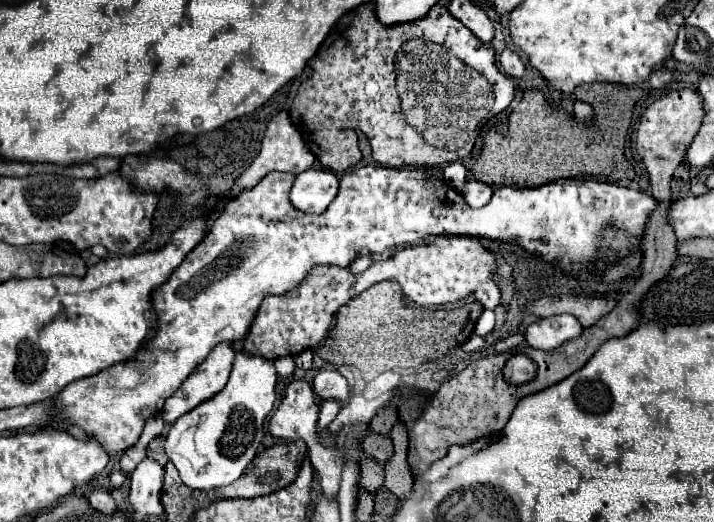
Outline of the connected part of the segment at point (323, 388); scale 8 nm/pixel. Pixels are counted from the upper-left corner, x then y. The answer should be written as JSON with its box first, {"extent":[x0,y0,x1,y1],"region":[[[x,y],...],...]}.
{"extent":[312,369,350,401],"region":[[[336,369],[330,371],[320,371],[314,381],[312,387],[316,391],[316,395],[320,399],[336,399],[336,401],[348,401],[350,399],[350,387],[346,377],[342,377]]]}

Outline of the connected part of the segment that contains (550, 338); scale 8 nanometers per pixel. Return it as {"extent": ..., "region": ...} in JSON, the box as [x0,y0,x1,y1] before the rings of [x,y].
{"extent":[526,315,582,349],"region":[[[552,315],[530,323],[526,329],[526,341],[536,349],[552,349],[572,337],[578,337],[582,331],[582,325],[578,325],[572,315]]]}

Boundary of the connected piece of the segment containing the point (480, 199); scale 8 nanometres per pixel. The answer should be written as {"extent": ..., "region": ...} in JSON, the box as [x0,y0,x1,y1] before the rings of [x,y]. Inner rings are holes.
{"extent":[462,179,492,207],"region":[[[470,179],[470,181],[466,181],[466,185],[462,189],[462,197],[466,199],[466,203],[470,207],[482,207],[482,205],[486,205],[490,201],[492,187],[486,185],[486,183],[482,183],[482,181]]]}

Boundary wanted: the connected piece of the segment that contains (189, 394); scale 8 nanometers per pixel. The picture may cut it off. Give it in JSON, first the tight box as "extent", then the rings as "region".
{"extent":[162,341,234,425],"region":[[[224,341],[212,349],[210,357],[184,381],[184,385],[164,403],[162,419],[172,425],[178,417],[200,405],[202,401],[214,397],[228,381],[234,363],[234,343]]]}

